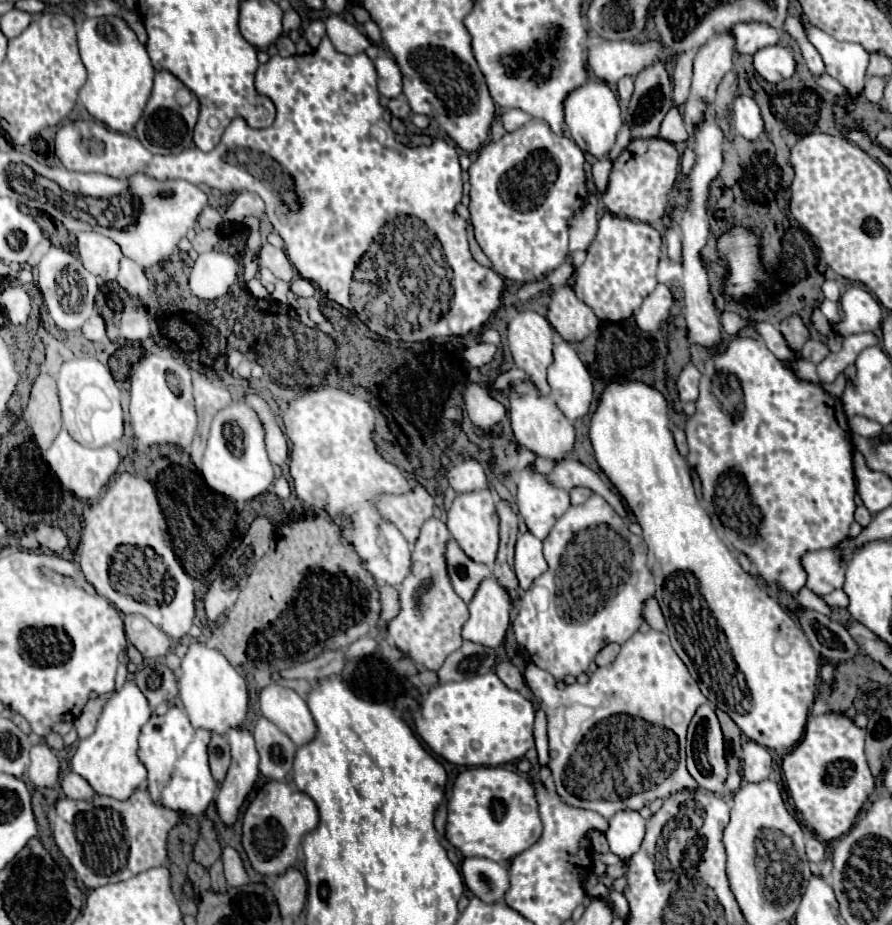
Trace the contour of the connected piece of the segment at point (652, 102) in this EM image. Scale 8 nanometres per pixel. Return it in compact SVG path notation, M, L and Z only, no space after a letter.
M651 65L635 77L635 91L623 115L631 129L631 139L649 139L659 133L659 125L671 107L671 79L663 65Z

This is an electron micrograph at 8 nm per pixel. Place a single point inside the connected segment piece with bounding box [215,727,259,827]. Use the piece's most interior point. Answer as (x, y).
(242, 773)

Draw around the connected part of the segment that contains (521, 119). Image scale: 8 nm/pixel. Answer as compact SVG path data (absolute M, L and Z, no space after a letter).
M509 109L509 111L505 111L503 117L501 117L501 121L503 121L503 125L505 125L507 131L519 129L519 127L525 125L529 119L531 119L531 117L529 117L525 111L521 111L521 109Z

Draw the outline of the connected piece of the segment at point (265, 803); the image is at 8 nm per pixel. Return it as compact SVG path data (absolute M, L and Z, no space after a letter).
M285 781L265 783L243 815L243 849L251 867L261 875L283 875L295 865L303 835L313 831L317 823L319 813L311 797Z

